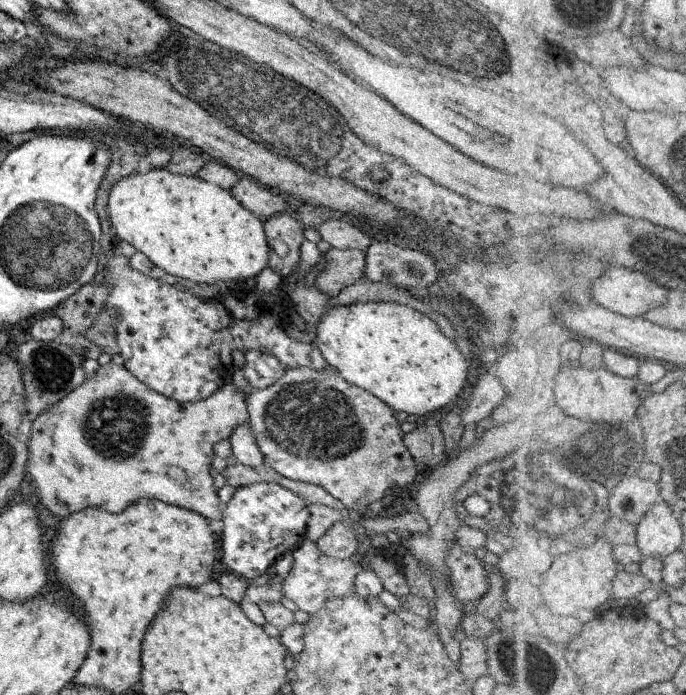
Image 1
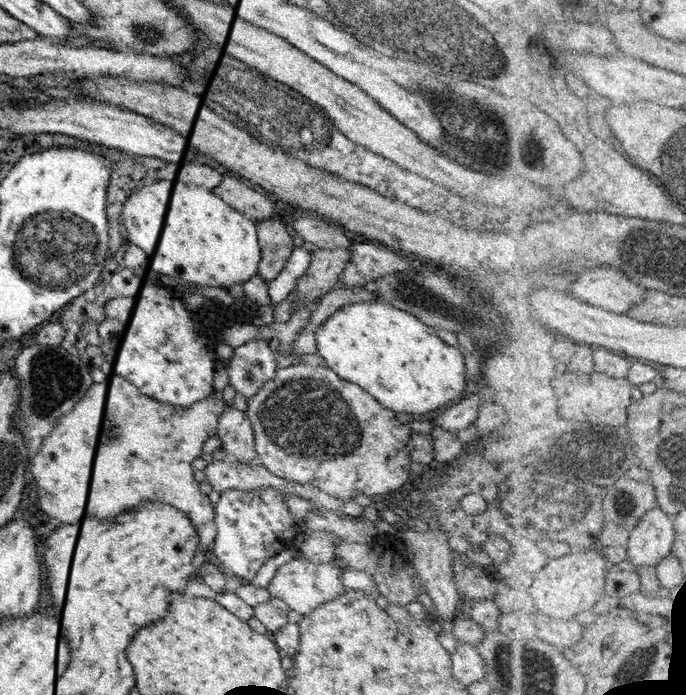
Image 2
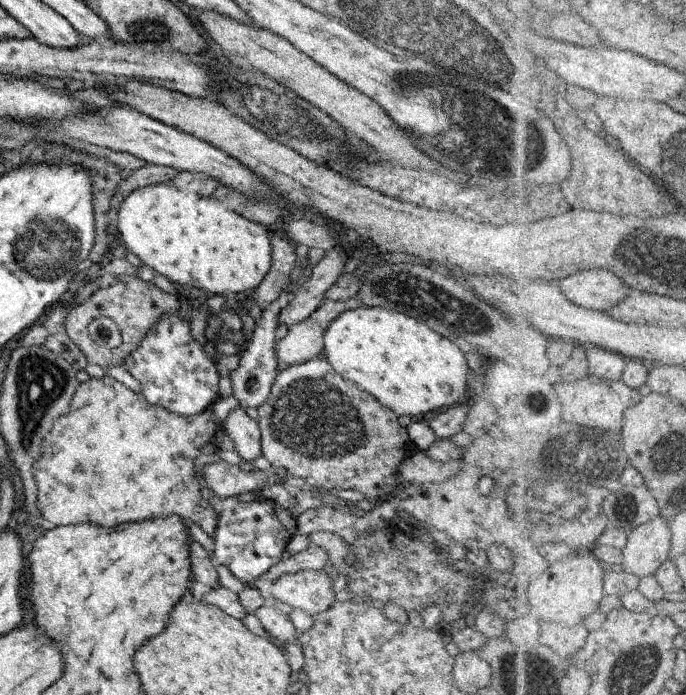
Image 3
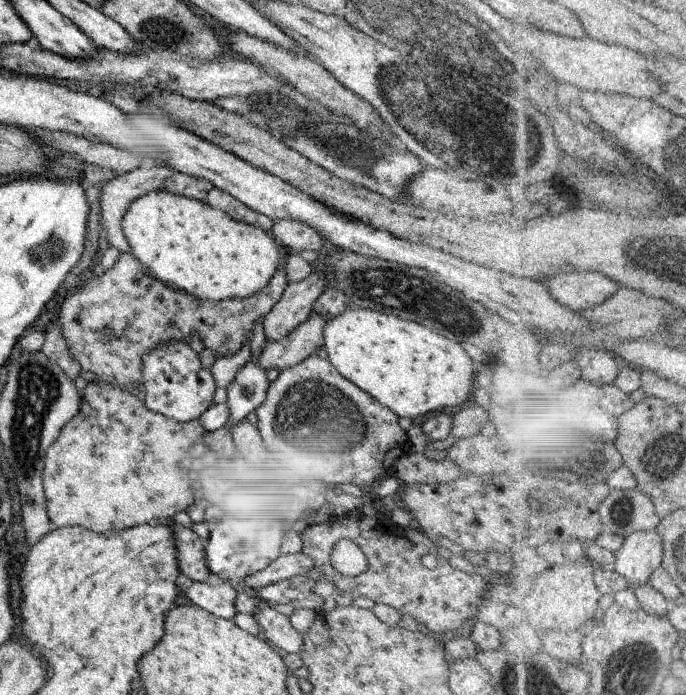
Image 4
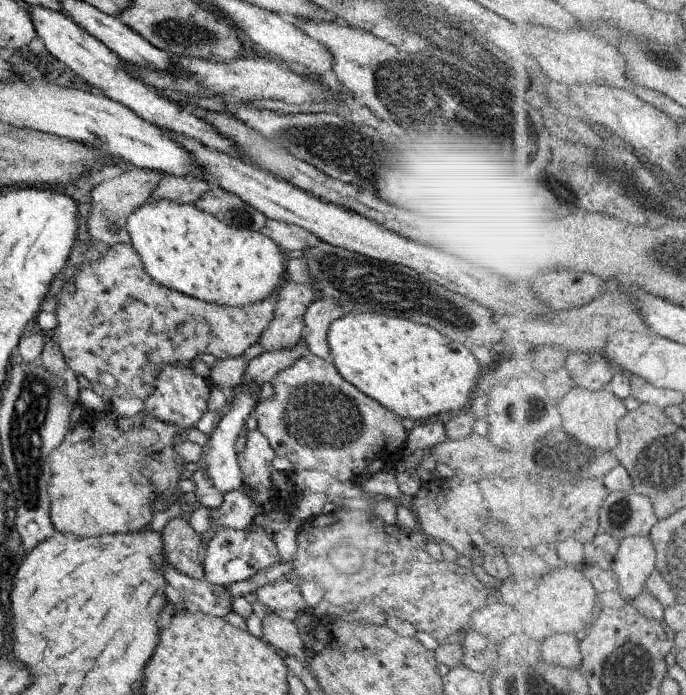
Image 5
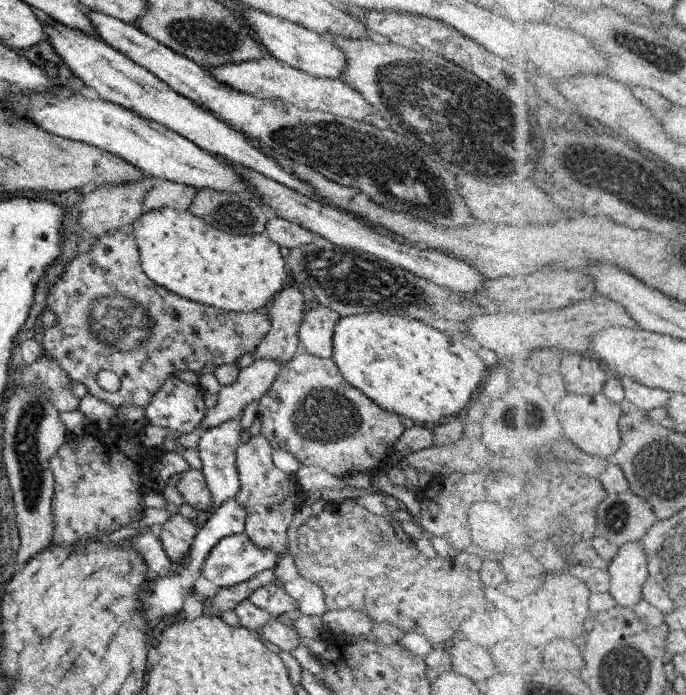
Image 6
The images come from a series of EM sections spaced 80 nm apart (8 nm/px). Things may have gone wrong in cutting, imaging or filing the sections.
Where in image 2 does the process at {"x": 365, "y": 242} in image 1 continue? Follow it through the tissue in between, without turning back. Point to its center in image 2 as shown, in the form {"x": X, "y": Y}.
{"x": 312, "y": 228}

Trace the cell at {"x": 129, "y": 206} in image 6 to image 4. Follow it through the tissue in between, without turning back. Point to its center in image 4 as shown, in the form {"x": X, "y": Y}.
{"x": 117, "y": 194}

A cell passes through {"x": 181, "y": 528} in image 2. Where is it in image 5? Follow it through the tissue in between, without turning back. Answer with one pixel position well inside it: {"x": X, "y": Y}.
{"x": 85, "y": 612}

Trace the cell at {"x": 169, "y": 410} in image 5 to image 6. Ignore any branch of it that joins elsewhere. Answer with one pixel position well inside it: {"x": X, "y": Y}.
{"x": 179, "y": 407}

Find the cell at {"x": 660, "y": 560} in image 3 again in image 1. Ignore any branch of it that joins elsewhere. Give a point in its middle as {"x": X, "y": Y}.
{"x": 660, "y": 533}

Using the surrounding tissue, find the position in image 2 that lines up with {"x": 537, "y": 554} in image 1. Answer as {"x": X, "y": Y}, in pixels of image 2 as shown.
{"x": 534, "y": 553}

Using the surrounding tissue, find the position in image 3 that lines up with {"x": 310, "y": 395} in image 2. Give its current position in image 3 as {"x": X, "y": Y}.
{"x": 314, "y": 396}

